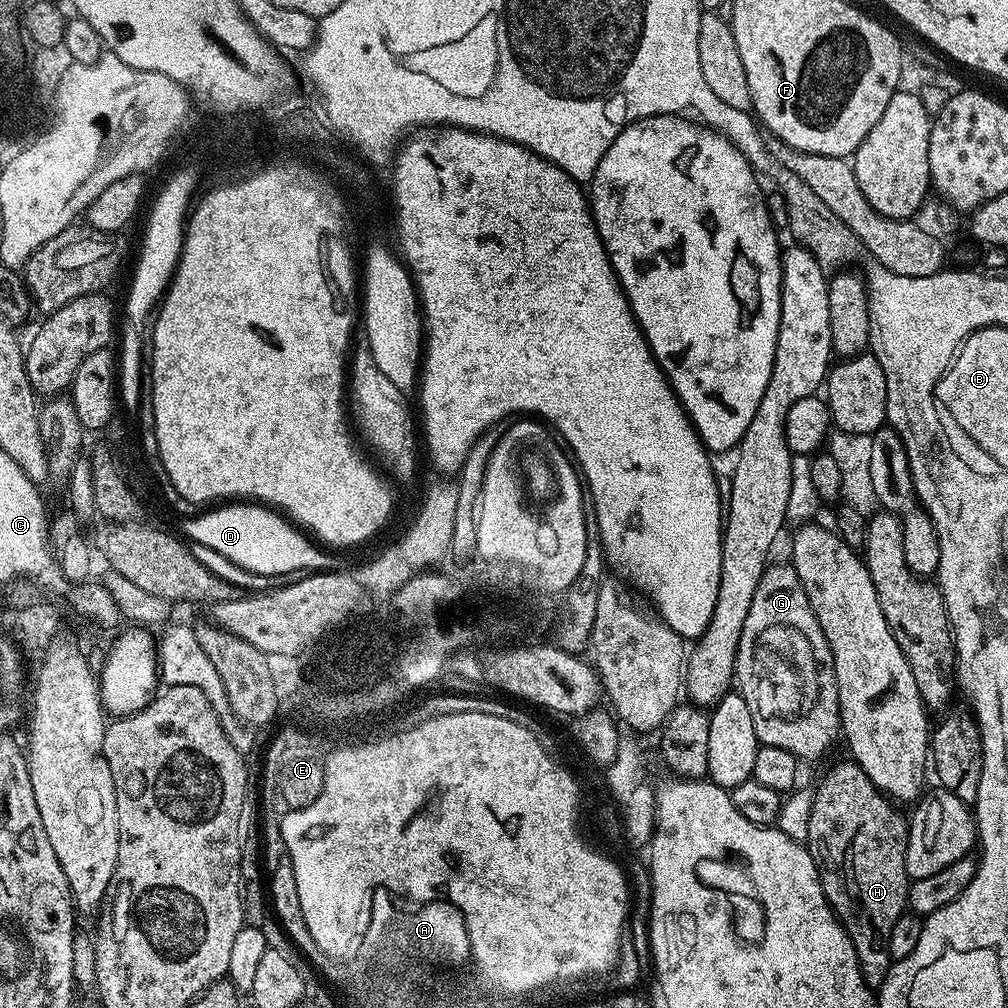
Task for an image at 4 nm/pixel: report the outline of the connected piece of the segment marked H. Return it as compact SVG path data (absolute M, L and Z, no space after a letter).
M854 762L840 764L824 780L820 789L815 789L812 817L809 822L811 835L820 843L818 860L823 871L832 875L836 884L844 888L825 887L824 897L837 920L843 924L852 940L854 950L858 954L858 962L862 970L862 978L869 988L878 990L887 978L888 971L894 963L890 954L890 930L894 930L894 922L905 915L908 903L908 886L910 877L906 870L906 850L908 849L907 819L900 817L889 799L880 789L870 782L866 773Z

